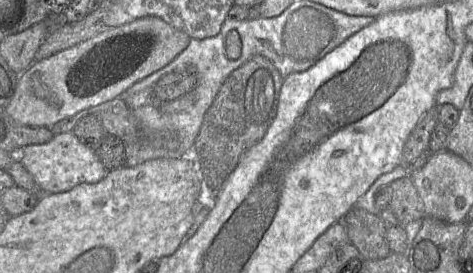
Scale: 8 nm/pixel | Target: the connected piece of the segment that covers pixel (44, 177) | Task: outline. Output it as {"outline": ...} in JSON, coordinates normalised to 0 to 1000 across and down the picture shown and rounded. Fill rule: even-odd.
{"outline":[[[152,484],[114,495],[95,527],[49,538],[40,553],[40,586],[68,637],[91,711],[144,700],[171,670],[205,670],[228,626],[205,557],[171,524]]]}

